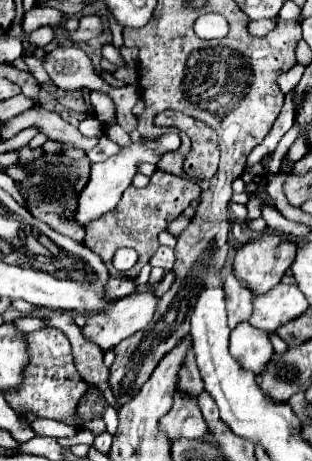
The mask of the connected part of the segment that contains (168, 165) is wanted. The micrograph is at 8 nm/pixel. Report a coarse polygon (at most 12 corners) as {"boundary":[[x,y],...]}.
{"boundary":[[182,133],[178,151],[168,153],[156,165],[162,171],[182,171],[188,137]]}

